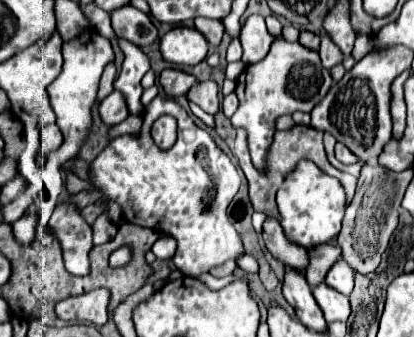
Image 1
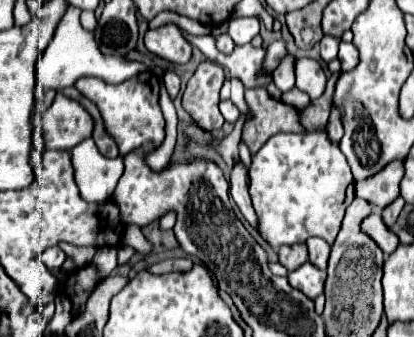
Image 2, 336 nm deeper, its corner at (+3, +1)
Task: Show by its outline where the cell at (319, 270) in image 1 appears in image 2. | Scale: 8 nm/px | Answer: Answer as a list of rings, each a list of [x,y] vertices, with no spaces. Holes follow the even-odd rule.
[[[295,244],[295,246],[281,246],[279,248],[279,262],[287,266],[287,270],[297,270],[303,262],[309,260],[307,246],[305,244]]]

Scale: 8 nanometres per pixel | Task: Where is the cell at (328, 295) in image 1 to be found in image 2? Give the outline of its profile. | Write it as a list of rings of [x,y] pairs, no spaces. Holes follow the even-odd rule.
[[[305,262],[295,272],[289,272],[289,284],[293,288],[301,290],[303,294],[307,294],[307,298],[311,298],[311,300],[315,300],[319,294],[323,294],[325,278],[327,278],[327,274],[319,268],[315,268],[311,262]]]

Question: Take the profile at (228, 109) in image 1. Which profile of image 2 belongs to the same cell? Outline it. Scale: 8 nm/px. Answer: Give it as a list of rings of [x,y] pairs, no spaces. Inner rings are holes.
[[[223,100],[219,108],[221,108],[221,114],[223,114],[223,118],[225,118],[227,122],[233,124],[233,122],[239,118],[239,110],[237,110],[237,106],[235,106],[231,100]]]

